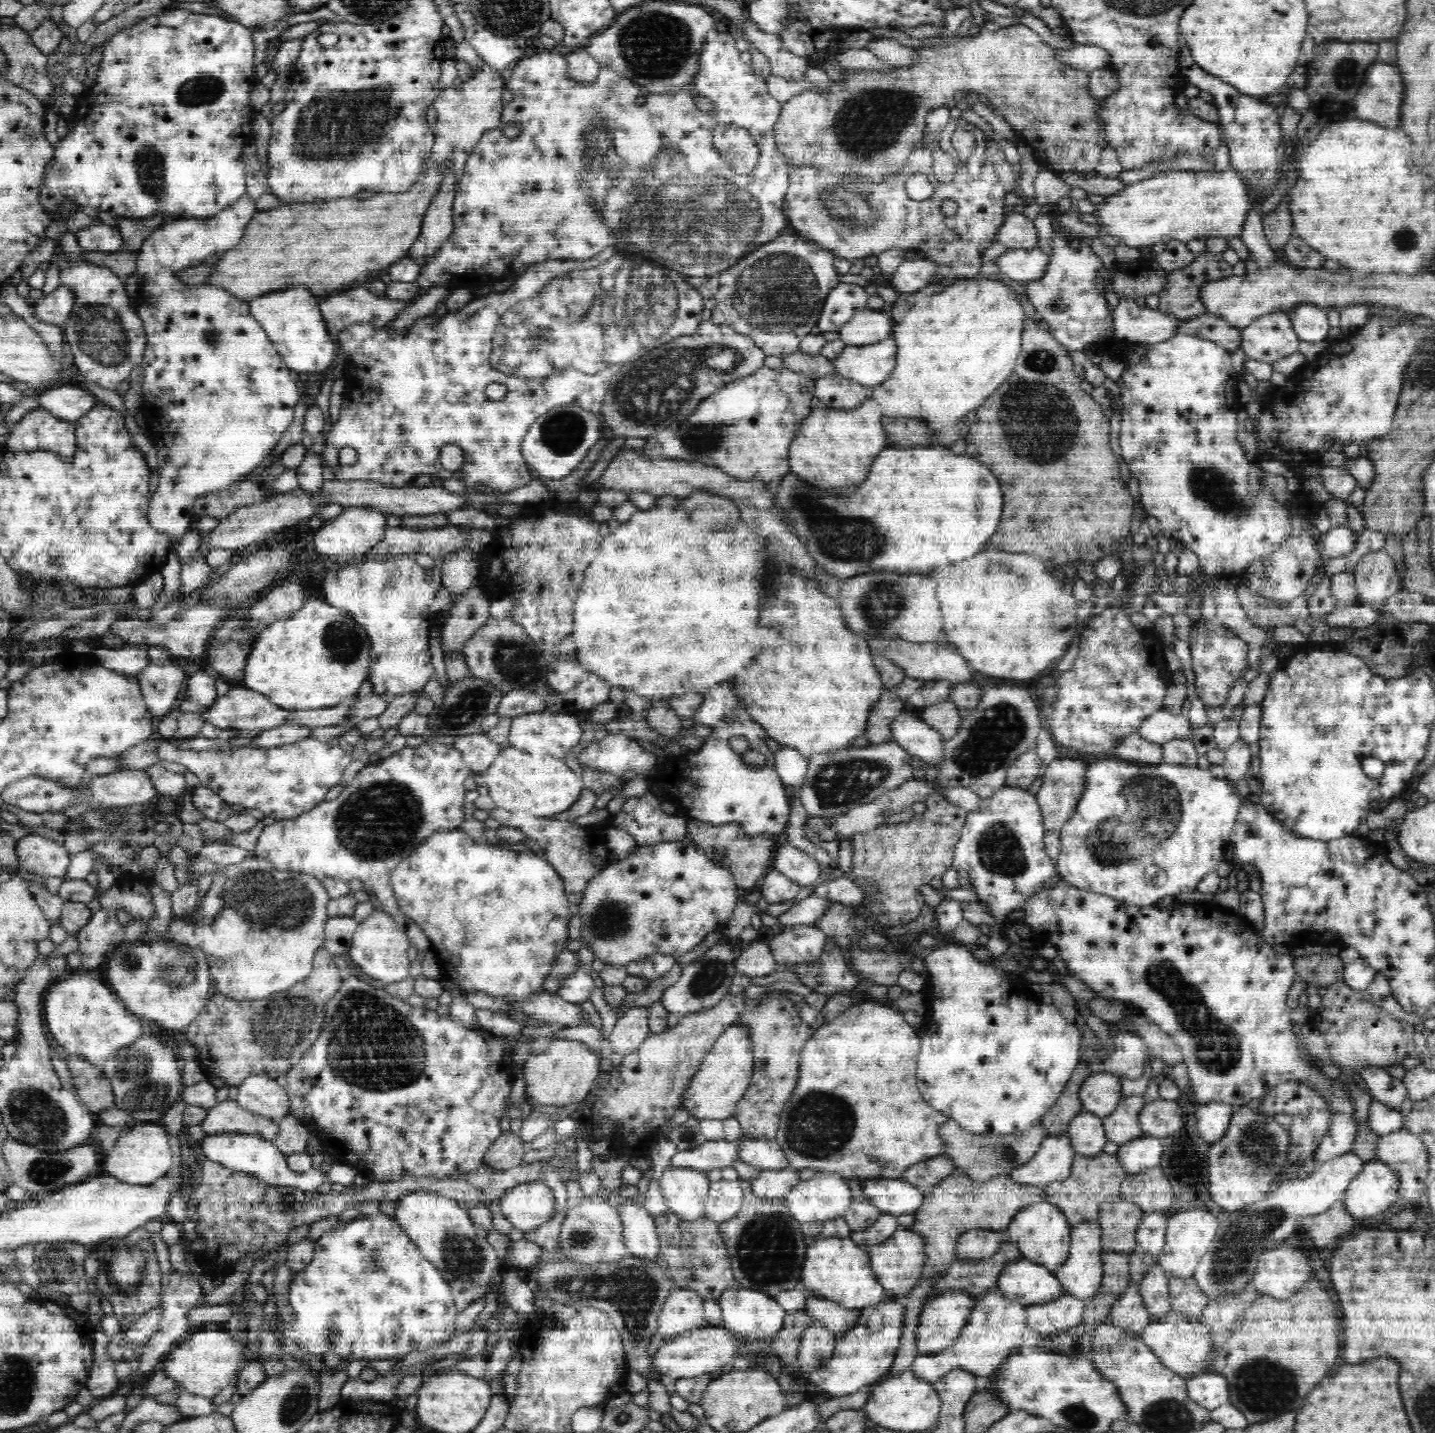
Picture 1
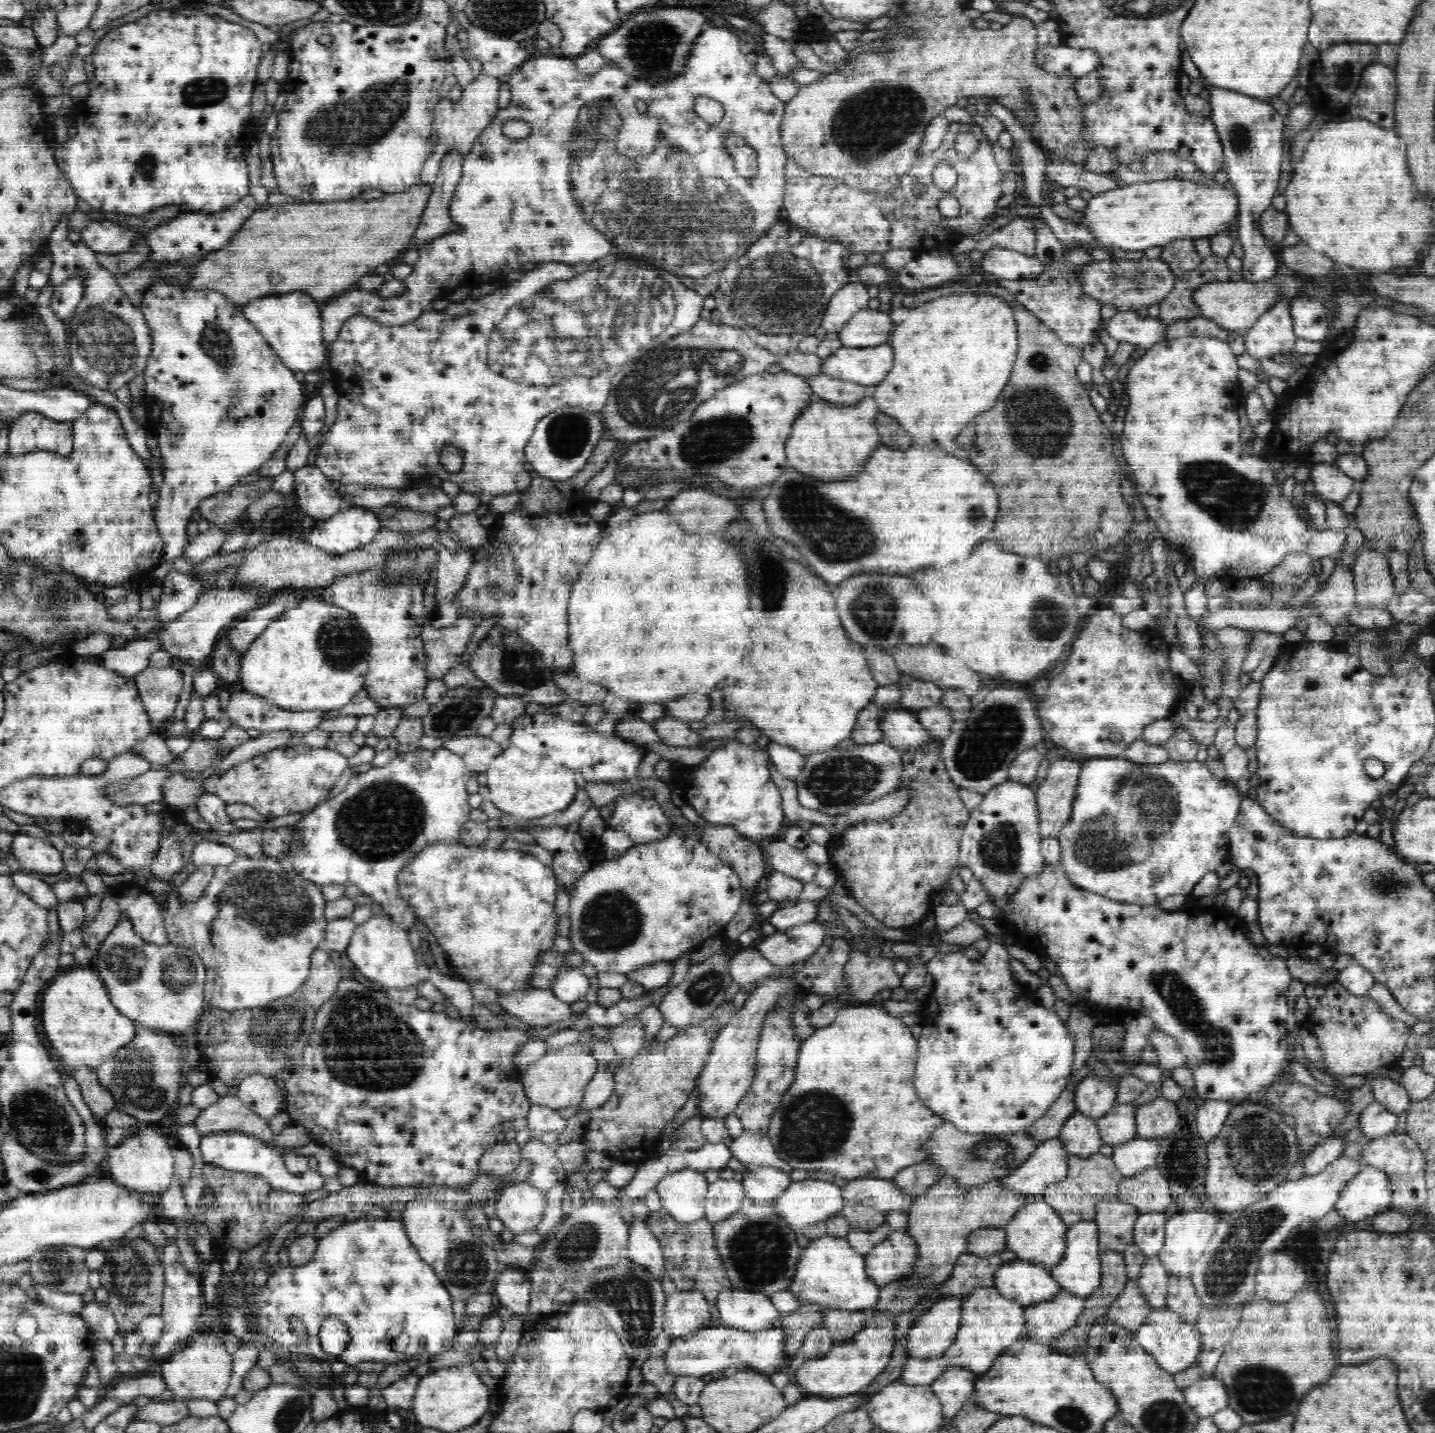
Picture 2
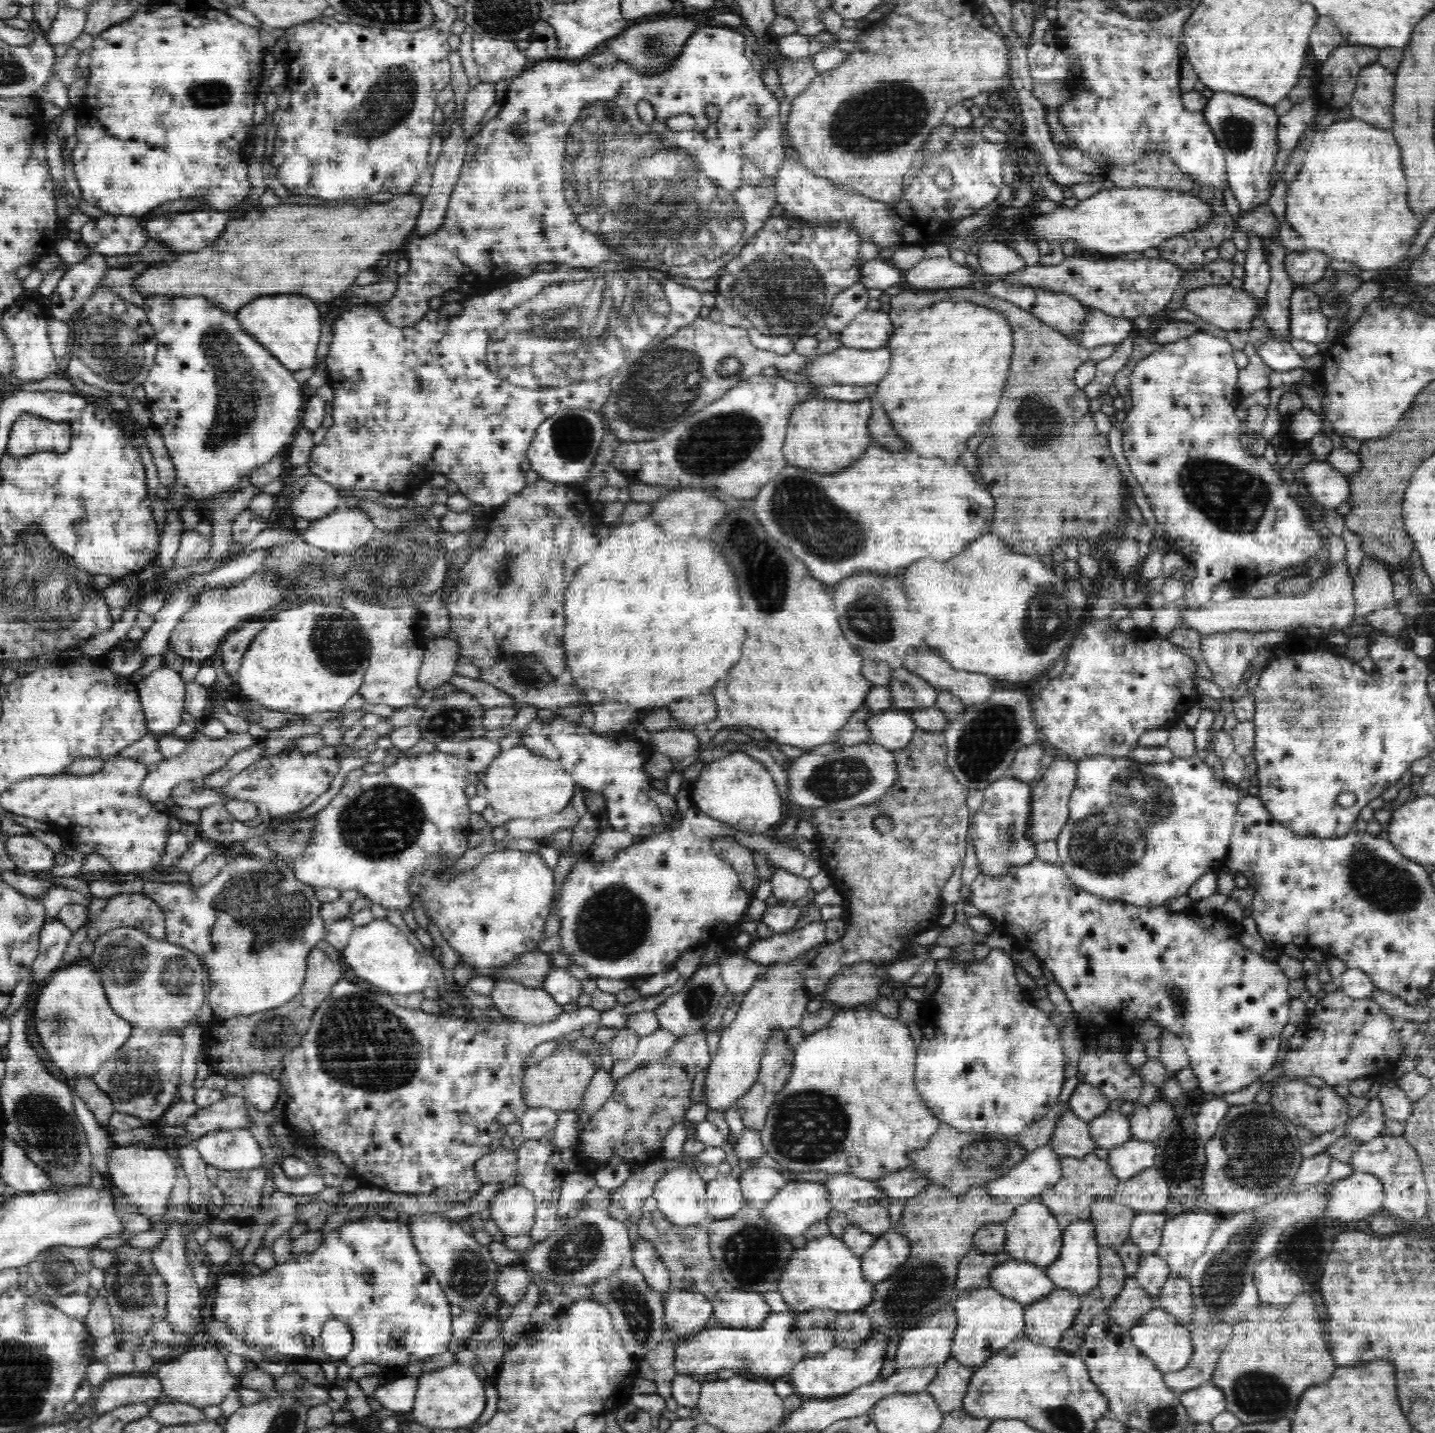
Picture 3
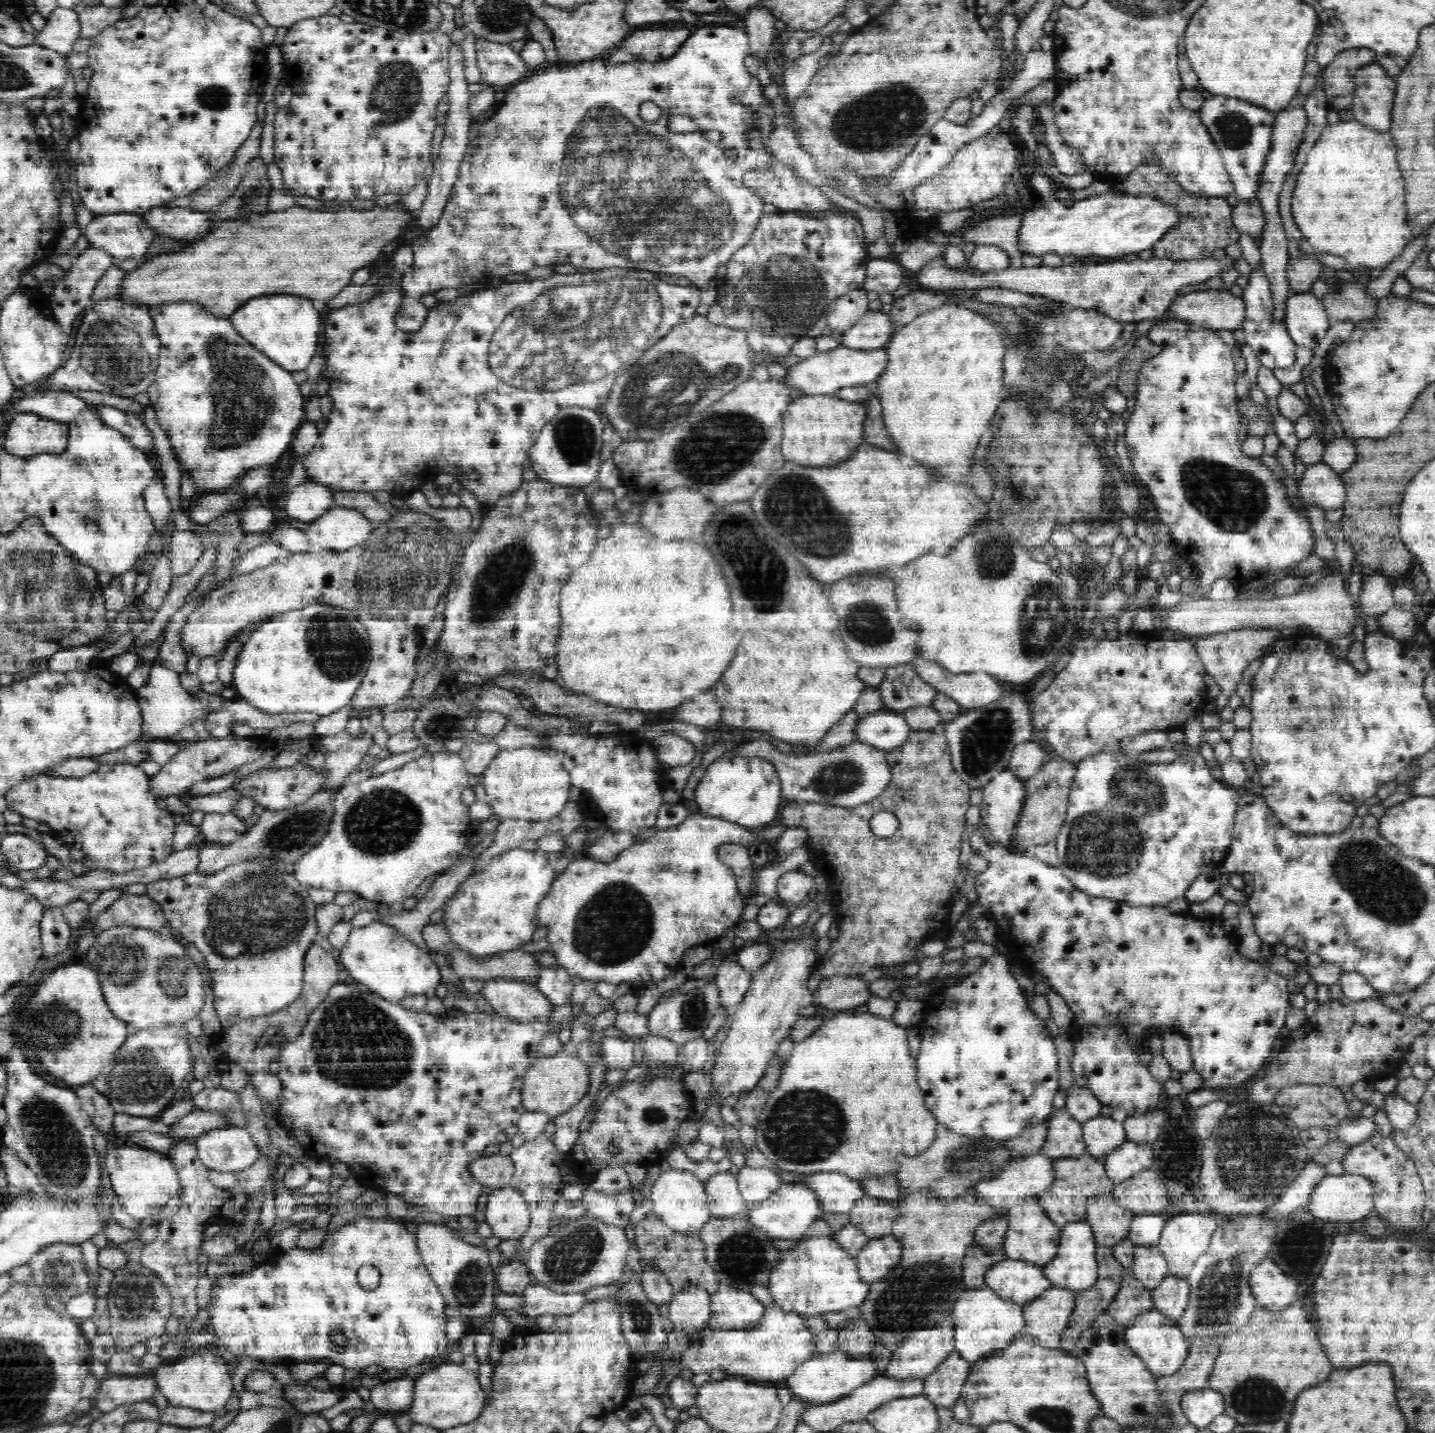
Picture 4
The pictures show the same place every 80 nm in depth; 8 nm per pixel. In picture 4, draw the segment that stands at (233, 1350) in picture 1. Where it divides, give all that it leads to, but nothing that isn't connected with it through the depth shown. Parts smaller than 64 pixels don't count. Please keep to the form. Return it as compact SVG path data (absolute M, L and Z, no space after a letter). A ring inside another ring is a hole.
M196 1354L182 1358L176 1364L160 1366L154 1371L158 1388L169 1405L214 1412L217 1408L224 1407L234 1392L231 1372L227 1366L228 1359L222 1356Z

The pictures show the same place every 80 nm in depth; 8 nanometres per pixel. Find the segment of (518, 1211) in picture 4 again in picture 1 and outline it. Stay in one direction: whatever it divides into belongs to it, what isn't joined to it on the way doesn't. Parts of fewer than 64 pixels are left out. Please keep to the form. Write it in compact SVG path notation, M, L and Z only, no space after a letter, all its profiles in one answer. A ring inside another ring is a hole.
M543 1181L519 1184L499 1199L504 1217L514 1225L514 1229L523 1232L539 1228L556 1215L554 1192Z

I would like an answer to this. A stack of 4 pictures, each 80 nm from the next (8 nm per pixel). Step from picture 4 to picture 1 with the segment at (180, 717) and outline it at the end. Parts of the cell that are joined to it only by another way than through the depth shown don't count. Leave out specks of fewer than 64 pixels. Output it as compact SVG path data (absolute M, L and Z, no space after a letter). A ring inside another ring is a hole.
M171 662L164 666L150 663L136 676L148 710L156 719L174 711L174 701L178 700L184 680L188 679L183 668Z

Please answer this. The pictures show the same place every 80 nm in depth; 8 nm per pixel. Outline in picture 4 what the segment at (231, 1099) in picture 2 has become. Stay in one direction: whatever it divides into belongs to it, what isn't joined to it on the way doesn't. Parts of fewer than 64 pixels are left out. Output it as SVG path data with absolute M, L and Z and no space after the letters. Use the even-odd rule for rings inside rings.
M199 1109L186 1114L178 1123L170 1125L167 1136L170 1138L190 1138L195 1140L212 1129L228 1128L229 1119L216 1112L206 1112Z

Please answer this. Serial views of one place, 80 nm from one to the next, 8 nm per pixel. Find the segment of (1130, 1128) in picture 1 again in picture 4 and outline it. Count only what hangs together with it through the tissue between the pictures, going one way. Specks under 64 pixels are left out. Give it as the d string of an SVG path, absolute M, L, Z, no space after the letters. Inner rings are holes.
M1106 1116L1083 1122L1084 1141L1087 1142L1086 1155L1100 1157L1108 1155L1127 1141L1122 1122Z

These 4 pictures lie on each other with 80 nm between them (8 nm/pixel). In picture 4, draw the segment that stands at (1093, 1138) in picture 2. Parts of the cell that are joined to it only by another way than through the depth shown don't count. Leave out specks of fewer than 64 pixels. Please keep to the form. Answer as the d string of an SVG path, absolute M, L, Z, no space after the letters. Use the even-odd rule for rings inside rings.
M1065 1108L1055 1109L1047 1123L1048 1136L1040 1152L1053 1160L1086 1155L1083 1123L1072 1118Z

